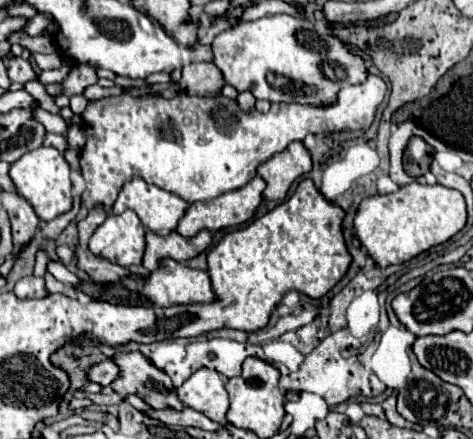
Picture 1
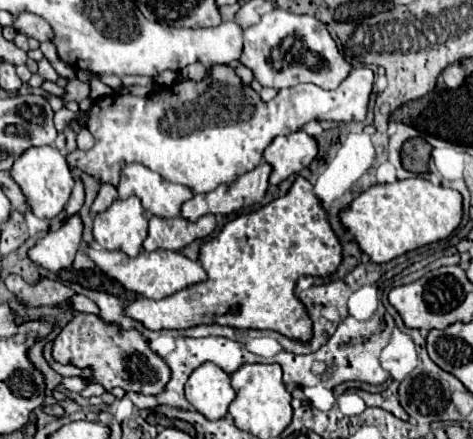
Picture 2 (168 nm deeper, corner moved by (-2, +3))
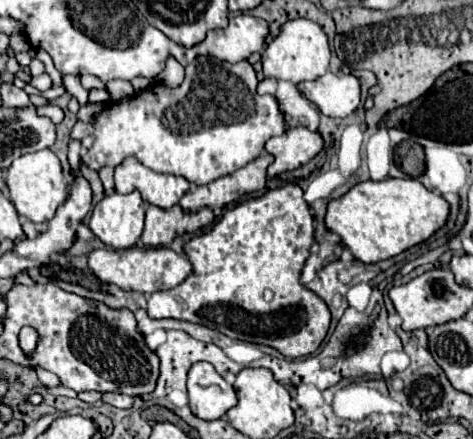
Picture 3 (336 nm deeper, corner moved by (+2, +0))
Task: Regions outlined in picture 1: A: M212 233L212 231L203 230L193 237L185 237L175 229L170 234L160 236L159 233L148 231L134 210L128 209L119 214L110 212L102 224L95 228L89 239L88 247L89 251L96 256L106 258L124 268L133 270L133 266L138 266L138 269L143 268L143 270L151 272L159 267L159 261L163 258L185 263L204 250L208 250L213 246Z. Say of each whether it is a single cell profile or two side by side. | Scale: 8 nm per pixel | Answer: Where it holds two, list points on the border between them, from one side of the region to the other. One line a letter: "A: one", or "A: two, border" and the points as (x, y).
A: two, border (147, 230), (144, 234), (145, 241), (141, 267)

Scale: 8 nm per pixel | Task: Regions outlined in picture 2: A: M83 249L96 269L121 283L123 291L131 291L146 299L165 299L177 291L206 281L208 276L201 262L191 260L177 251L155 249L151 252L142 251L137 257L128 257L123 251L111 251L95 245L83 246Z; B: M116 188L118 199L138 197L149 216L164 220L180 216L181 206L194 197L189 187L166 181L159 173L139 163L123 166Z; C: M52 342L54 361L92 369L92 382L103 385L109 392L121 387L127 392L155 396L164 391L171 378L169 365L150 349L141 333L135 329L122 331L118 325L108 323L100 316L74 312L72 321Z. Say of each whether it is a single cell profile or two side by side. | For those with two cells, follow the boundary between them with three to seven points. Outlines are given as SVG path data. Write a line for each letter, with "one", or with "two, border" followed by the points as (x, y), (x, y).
A: one
B: one
C: one

